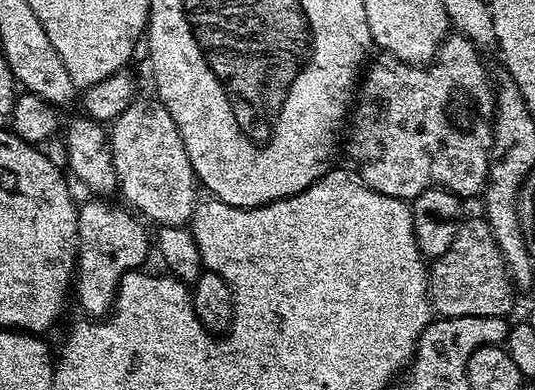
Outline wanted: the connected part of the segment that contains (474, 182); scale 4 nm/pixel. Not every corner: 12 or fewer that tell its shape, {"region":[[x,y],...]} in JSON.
{"region":[[450,33],[428,65],[368,64],[347,127],[363,186],[406,201],[484,192],[491,75]]}

